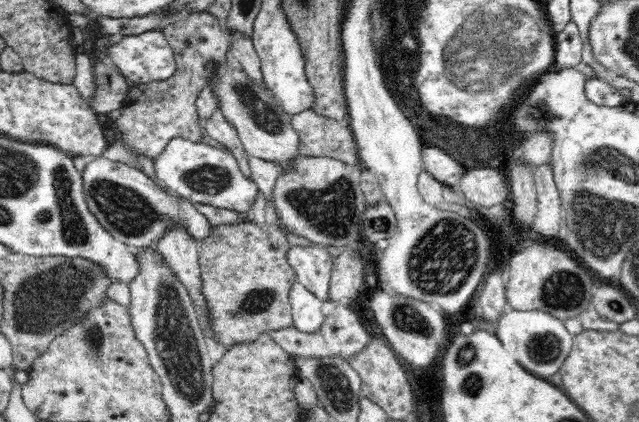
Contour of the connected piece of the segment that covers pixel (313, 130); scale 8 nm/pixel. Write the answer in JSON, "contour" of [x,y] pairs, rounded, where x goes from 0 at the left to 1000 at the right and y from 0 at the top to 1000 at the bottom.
{"contour":[[[490,258],[459,268],[457,301],[469,325],[473,372],[524,372],[552,389],[560,353],[551,301],[541,287],[504,275]]]}

